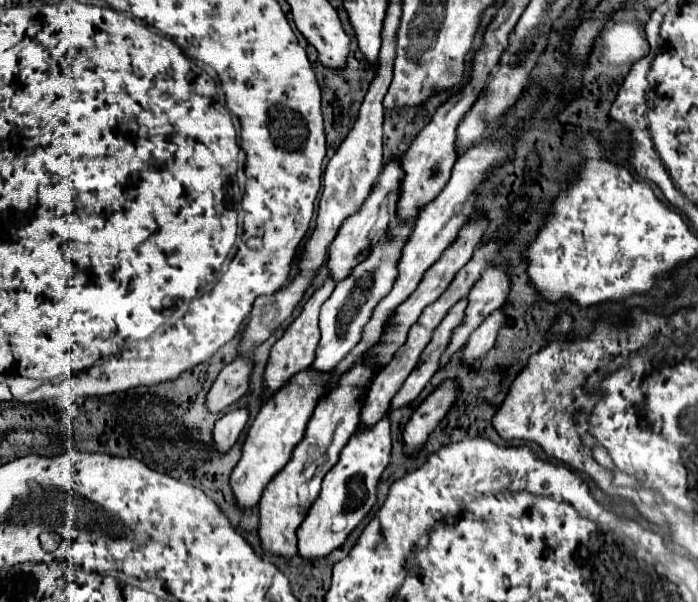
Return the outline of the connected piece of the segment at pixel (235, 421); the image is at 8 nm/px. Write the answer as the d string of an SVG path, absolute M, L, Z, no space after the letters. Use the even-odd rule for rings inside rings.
M247 408L233 410L217 420L213 428L213 444L219 454L227 454L231 446L237 442L243 426L247 422Z

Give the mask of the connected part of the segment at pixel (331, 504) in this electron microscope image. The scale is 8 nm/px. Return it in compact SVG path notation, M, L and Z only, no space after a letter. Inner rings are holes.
M387 416L373 428L361 430L361 434L359 432L353 434L353 438L341 450L339 462L323 478L321 494L297 530L301 558L305 560L325 558L335 548L339 548L353 532L353 528L371 512L377 500L379 478L389 464L389 454L391 454L391 436Z

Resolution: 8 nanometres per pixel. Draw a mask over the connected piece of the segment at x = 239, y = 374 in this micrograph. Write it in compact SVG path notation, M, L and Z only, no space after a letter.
M235 358L231 364L227 364L213 386L207 392L207 410L209 414L217 414L237 402L247 392L247 380L251 374L253 362L247 358Z

